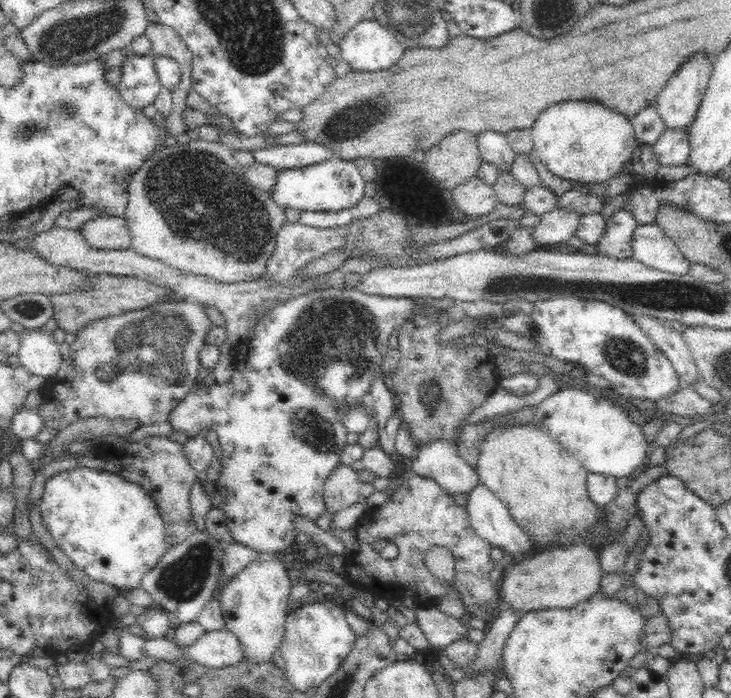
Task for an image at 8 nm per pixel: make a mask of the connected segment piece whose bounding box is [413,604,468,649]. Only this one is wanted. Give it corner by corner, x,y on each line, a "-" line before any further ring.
414,604
414,611
417,617
416,624
421,628
425,634
427,641
436,649
444,649
448,644
454,640
466,636
468,626
460,623
459,619
444,614
435,604
432,605
418,605

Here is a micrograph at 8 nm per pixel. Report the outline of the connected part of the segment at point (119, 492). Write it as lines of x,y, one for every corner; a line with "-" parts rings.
78,466
74,469
64,470
57,472
46,482
44,486
44,494
42,494
41,500
38,502
39,511
43,518
43,524
50,530
54,540
58,546
64,551
66,556
76,565
76,568
84,570
86,574
92,580
98,582
106,582
119,589
121,592
125,592
134,588
138,588
141,583
142,577
150,570
153,569
158,561
163,557
163,554
167,551
170,545
166,540
165,526
163,525
163,518
161,517
158,507
155,502
148,496
148,493
142,489
138,484
130,482
118,474
112,472
88,468
84,466

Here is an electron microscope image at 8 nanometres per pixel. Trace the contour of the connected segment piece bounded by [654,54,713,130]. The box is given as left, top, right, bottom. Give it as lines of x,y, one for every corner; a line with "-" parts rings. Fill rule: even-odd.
694,54
690,60
686,60
676,73
668,80
666,86
658,94
655,102
656,110
667,128
688,129
696,118
700,103
709,85
712,62
703,54

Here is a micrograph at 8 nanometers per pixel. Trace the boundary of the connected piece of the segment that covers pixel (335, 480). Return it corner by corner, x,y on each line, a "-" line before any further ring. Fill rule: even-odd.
341,462
332,471
325,483
326,511
334,514
358,502
363,482
356,473
351,466
343,465

